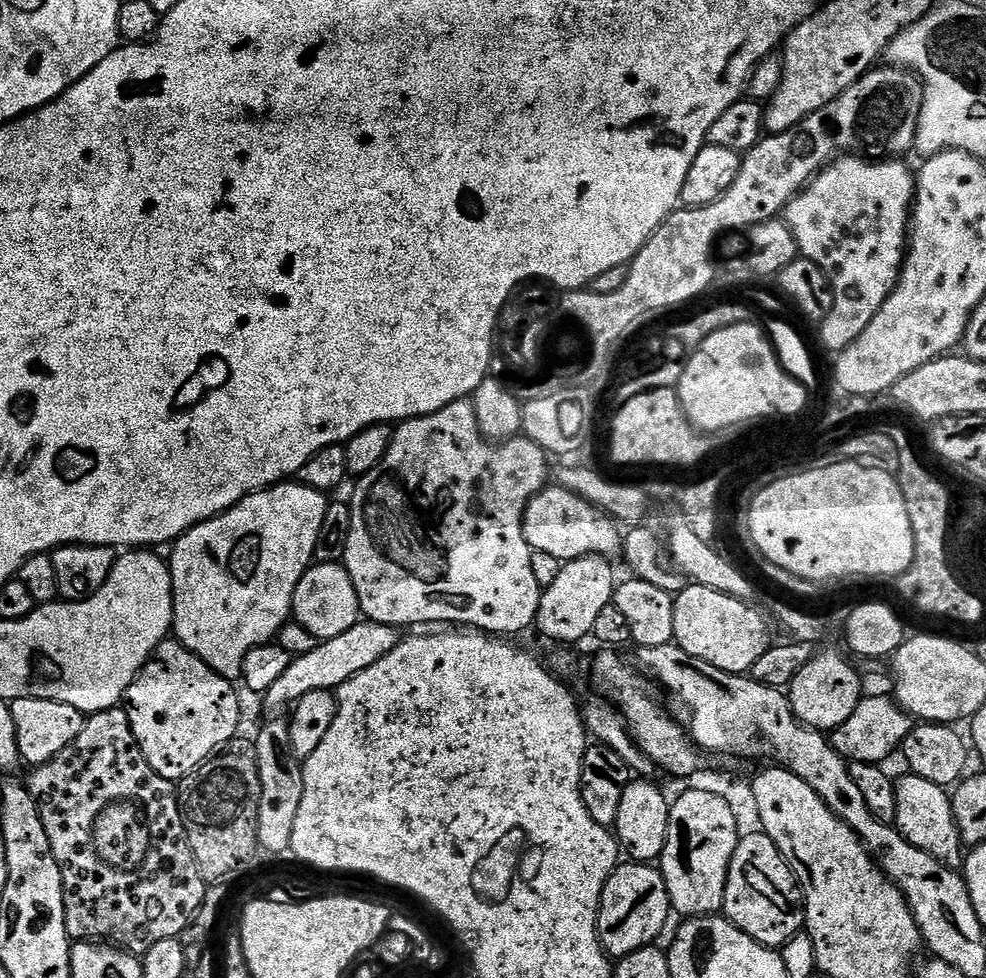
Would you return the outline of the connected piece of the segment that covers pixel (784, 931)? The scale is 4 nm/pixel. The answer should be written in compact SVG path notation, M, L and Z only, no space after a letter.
M762 830L741 835L728 867L722 912L747 936L773 950L783 949L790 938L805 931L804 889L798 886L791 866L784 861L776 843Z

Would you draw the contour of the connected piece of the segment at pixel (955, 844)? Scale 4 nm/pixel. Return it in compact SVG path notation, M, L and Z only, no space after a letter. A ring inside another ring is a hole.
M904 774L901 780L895 781L895 785L896 831L903 834L906 842L918 846L918 850L930 854L949 868L959 869L966 855L966 845L956 825L951 795L942 786L911 774Z

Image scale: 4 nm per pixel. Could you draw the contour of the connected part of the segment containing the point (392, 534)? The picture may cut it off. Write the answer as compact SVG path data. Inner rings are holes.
M465 398L462 400L456 400L450 406L446 406L442 410L438 410L434 414L429 416L415 416L412 420L403 421L393 431L392 441L390 446L386 450L386 454L382 458L382 462L378 462L378 466L374 466L374 470L370 470L365 476L359 477L355 481L356 493L353 494L352 500L350 499L350 507L352 510L352 525L350 526L350 538L346 542L346 550L344 551L343 565L348 569L348 577L352 580L352 585L356 591L356 597L360 603L361 613L367 619L378 622L379 624L391 624L393 626L401 626L400 624L436 624L432 626L467 626L472 630L479 630L489 634L499 634L504 638L512 638L515 632L524 632L529 627L530 629L535 625L536 615L538 614L538 606L540 605L540 597L542 595L542 589L538 578L534 578L534 566L532 565L532 553L534 549L528 544L528 539L524 533L524 512L528 509L529 502L534 497L543 492L546 485L550 480L550 468L548 472L548 460L550 460L549 453L545 452L542 446L538 446L534 441L528 439L527 436L521 434L512 437L511 440L502 440L499 442L493 442L484 437L480 432L478 426L478 418L474 414L474 406L471 399Z

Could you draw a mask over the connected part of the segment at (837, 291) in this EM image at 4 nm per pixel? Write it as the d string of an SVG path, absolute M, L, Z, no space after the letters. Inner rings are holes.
M844 154L839 158L833 159L824 165L811 180L805 184L804 188L788 203L788 207L782 213L782 219L788 228L794 234L796 246L799 255L803 259L814 262L824 271L826 278L832 283L832 293L834 294L834 306L830 310L830 314L826 319L819 321L820 340L826 347L832 351L832 354L839 354L844 349L849 348L858 338L858 334L862 334L862 330L866 330L866 326L870 326L870 322L874 318L874 314L878 314L878 310L882 306L882 302L886 302L886 298L896 289L896 279L900 277L900 269L904 267L904 253L908 243L908 221L912 214L912 205L916 194L916 182L914 179L913 169L908 169L904 165L905 161L900 158L885 158L882 160L870 160L855 154Z

